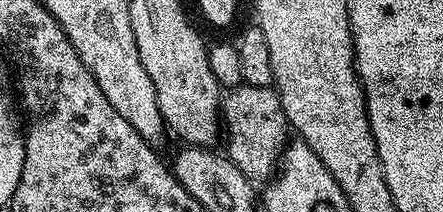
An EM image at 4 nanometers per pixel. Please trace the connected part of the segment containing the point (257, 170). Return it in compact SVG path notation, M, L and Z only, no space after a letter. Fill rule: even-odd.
M241 84L229 89L222 98L222 130L226 138L228 134L227 158L238 164L247 178L268 180L273 177L289 141L290 127L280 95L272 86Z

